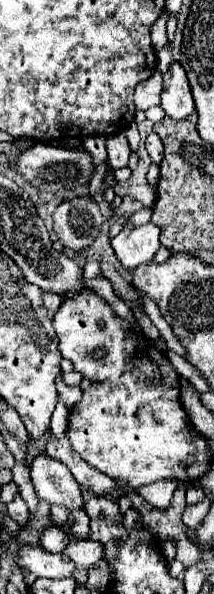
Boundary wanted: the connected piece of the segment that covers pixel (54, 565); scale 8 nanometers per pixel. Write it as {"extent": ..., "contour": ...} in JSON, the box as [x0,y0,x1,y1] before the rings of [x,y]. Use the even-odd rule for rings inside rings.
{"extent":[19,546,75,578],"contour":[[[27,546],[19,554],[19,564],[27,572],[45,578],[71,578],[75,572],[75,562],[71,562],[65,554],[51,554],[39,546]]]}

